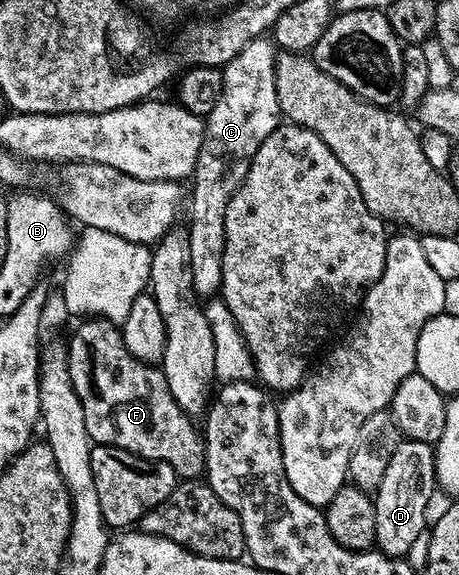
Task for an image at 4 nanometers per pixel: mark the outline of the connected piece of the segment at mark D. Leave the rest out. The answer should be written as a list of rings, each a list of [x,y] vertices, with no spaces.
[[[407,438],[400,440],[389,459],[380,484],[373,493],[376,524],[374,535],[378,552],[400,559],[407,555],[416,536],[428,526],[425,508],[436,489],[435,453],[432,444]]]

